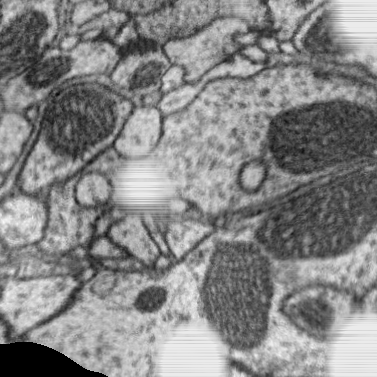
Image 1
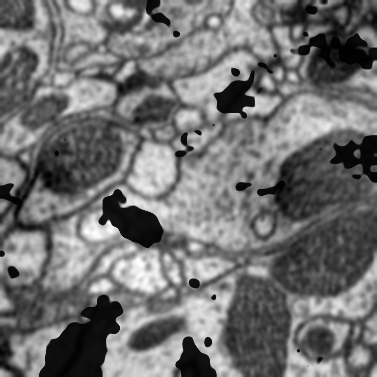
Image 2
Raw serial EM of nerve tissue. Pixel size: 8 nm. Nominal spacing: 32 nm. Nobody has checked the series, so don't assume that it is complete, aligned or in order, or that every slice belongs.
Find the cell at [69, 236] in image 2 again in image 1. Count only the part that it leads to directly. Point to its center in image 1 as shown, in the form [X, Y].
[68, 227]

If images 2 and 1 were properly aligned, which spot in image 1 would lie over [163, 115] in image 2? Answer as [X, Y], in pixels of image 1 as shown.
[156, 78]

